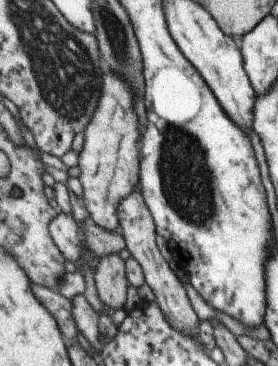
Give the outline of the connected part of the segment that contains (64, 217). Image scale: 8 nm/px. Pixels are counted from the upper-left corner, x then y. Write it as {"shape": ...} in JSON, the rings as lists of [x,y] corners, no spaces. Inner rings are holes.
{"shape":[[[70,213],[56,214],[47,227],[48,235],[54,242],[60,255],[71,263],[81,258],[83,247],[78,236],[77,222]]]}

